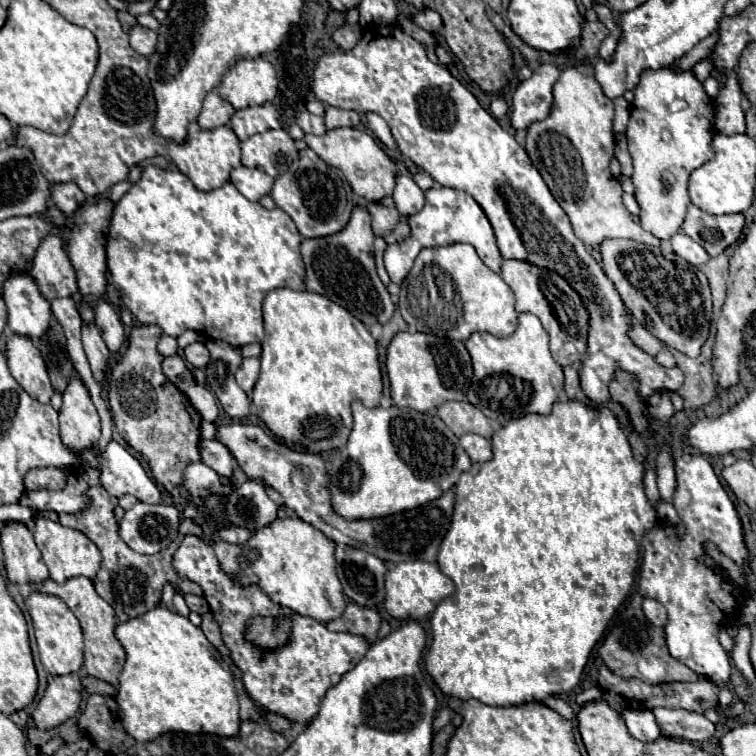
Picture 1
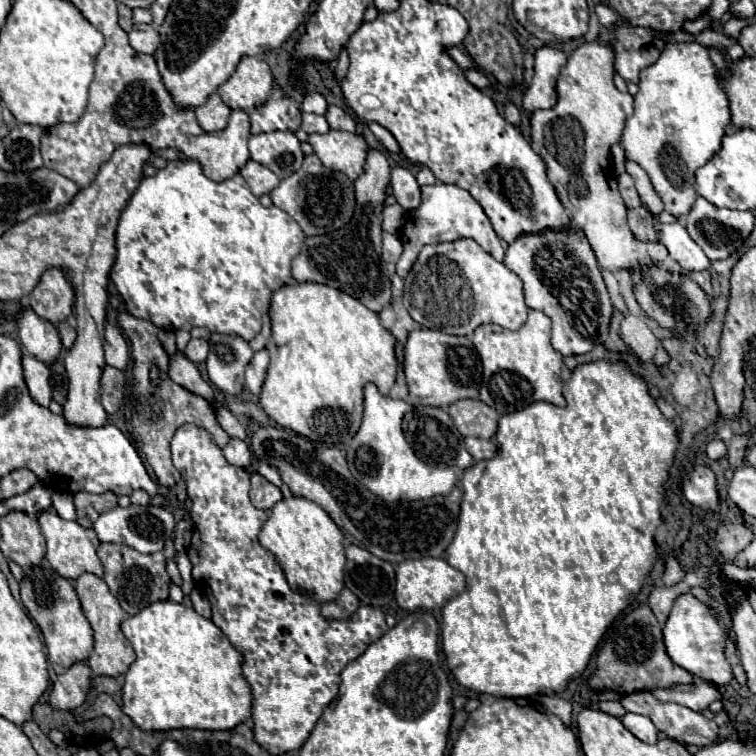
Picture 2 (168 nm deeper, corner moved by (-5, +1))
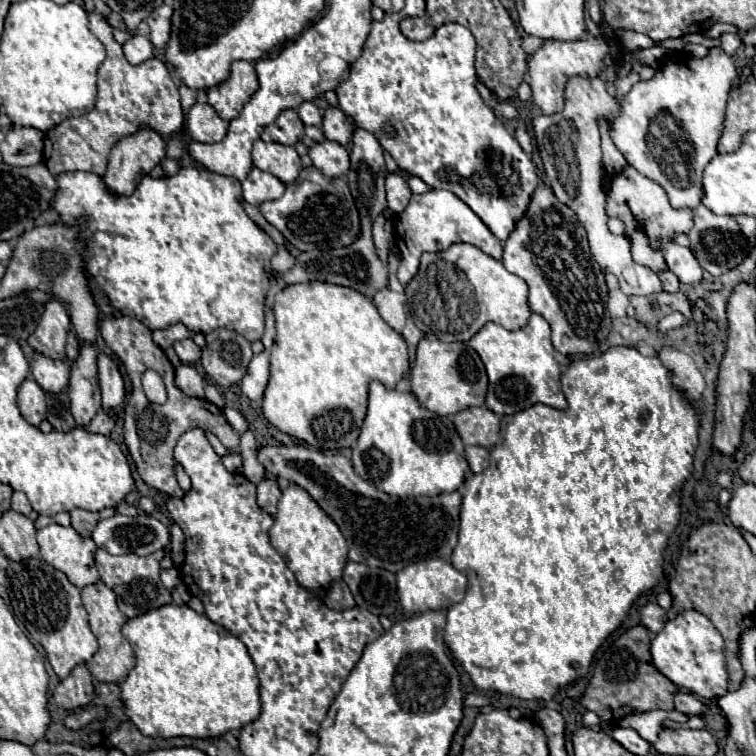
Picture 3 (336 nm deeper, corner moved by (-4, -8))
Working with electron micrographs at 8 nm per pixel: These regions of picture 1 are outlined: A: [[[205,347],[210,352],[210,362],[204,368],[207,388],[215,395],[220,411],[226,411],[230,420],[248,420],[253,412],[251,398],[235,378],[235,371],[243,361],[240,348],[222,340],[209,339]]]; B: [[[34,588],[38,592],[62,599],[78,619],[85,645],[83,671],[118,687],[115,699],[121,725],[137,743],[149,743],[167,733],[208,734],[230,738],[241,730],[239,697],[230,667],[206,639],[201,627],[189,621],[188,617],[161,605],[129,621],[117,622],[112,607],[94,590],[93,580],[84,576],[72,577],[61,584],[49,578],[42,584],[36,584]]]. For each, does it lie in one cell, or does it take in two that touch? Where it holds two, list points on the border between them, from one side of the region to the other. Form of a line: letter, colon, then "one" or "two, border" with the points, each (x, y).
A: one
B: two, border (117, 622), (114, 627), (114, 635), (124, 651), (123, 664), (117, 677), (118, 686)

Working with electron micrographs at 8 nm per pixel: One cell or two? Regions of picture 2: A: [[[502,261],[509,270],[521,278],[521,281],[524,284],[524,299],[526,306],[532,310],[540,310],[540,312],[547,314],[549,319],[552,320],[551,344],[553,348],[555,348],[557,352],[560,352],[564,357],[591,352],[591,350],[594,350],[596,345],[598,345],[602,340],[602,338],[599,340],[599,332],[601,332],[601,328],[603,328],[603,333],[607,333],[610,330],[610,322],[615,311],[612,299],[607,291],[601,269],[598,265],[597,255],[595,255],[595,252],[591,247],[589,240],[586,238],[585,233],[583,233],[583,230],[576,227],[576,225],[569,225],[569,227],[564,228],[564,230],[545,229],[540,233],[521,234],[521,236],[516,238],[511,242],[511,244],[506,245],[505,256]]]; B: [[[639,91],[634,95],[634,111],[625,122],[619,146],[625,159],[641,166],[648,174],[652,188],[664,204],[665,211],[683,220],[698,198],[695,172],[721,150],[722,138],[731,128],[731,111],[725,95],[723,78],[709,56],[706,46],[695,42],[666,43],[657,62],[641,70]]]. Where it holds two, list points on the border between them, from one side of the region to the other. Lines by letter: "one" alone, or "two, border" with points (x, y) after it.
A: one
B: one

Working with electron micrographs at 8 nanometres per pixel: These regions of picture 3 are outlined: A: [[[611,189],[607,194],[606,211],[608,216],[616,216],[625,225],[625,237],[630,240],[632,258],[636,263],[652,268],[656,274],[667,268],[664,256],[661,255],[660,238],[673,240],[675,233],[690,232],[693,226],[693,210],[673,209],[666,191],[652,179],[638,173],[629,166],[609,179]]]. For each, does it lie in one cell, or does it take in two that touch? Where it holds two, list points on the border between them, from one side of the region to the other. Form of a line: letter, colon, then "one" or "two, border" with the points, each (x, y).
A: one

